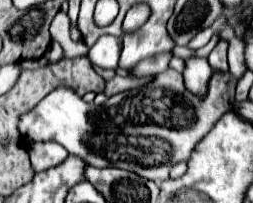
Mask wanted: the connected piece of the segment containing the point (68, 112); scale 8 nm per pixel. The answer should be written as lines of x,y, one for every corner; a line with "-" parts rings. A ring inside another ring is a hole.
166,69
140,89
110,97
102,109
84,103
68,87
58,87
46,95
32,111
20,115
18,131
26,141
56,141
70,155
94,167
122,167
146,179
166,179
172,165
188,161
196,143
234,105
236,79
230,73
214,73
204,99
186,91
182,75

